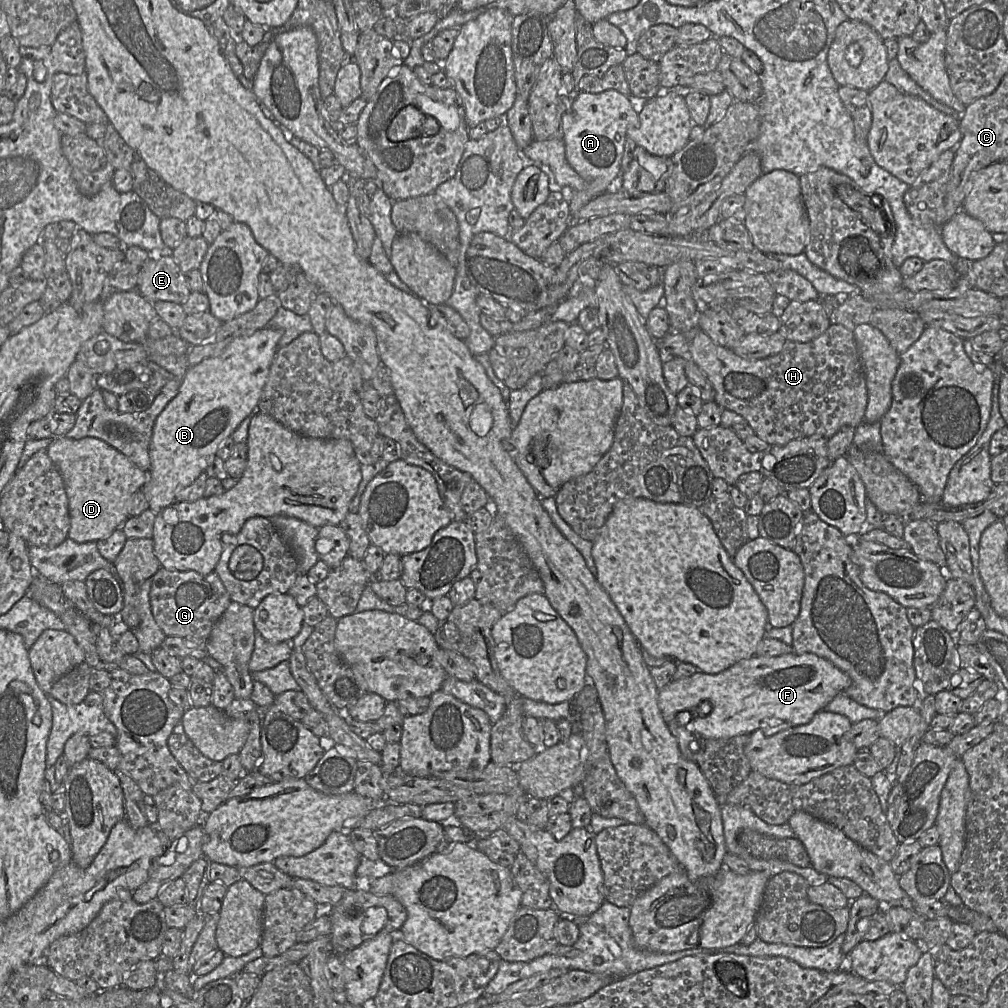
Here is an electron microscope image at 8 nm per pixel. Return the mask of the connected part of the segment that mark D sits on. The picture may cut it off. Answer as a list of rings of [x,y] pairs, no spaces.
[[[61,436],[47,447],[46,452],[64,481],[70,539],[77,543],[97,542],[108,538],[123,525],[129,518],[133,495],[147,482],[147,472],[105,441],[93,437],[71,439]]]

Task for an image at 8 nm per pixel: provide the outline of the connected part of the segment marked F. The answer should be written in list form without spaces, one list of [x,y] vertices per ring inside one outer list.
[[[790,653],[777,657],[753,655],[716,674],[698,671],[689,677],[672,680],[659,690],[658,708],[666,724],[675,719],[679,712],[691,712],[693,718],[684,727],[704,739],[730,738],[751,734],[756,730],[771,736],[810,722],[816,713],[824,710],[826,705],[835,696],[843,693],[850,684],[851,679],[845,672],[830,661],[812,653],[802,655]]]

